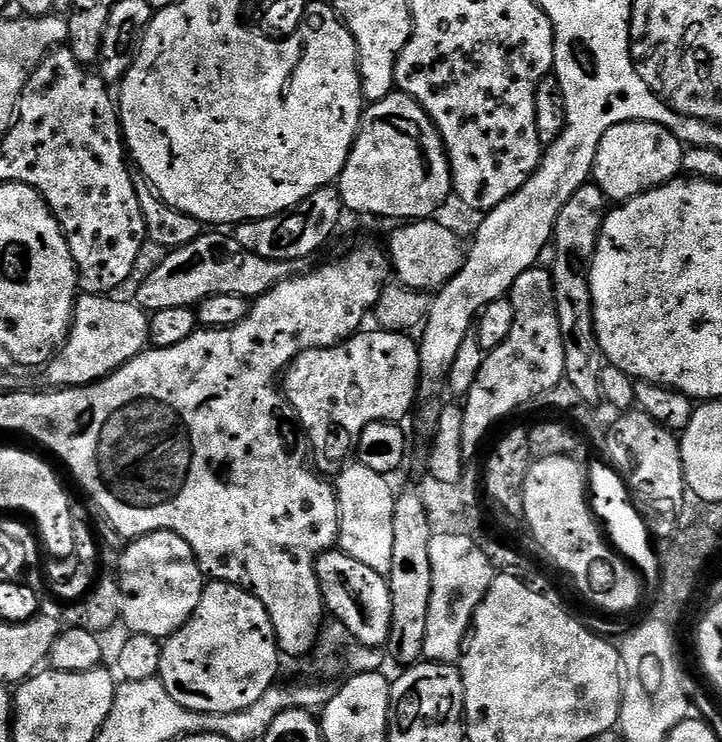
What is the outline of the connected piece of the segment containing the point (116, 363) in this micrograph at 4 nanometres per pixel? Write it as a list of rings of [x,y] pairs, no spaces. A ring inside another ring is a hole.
[[[84,294],[76,301],[72,329],[59,352],[48,361],[46,371],[53,389],[78,388],[112,375],[150,344],[150,316],[139,304],[112,300],[108,294]]]

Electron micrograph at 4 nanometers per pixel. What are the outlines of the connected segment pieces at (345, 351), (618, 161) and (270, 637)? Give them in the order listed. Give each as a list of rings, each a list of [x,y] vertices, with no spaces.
[[[361,330],[332,348],[303,352],[282,376],[282,391],[306,433],[315,467],[324,474],[328,474],[332,464],[343,465],[355,453],[366,426],[383,420],[403,421],[403,416],[418,404],[417,341],[403,332],[368,331]]]
[[[631,120],[618,126],[610,126],[606,134],[602,134],[602,142],[598,142],[598,154],[594,158],[592,167],[592,180],[599,184],[605,196],[612,202],[633,200],[648,192],[651,188],[657,188],[659,184],[669,184],[671,180],[681,175],[684,167],[685,145],[663,124],[651,124],[645,120]]]
[[[217,580],[205,583],[204,593],[194,610],[194,614],[173,636],[169,636],[163,641],[162,662],[160,663],[158,678],[162,682],[162,686],[166,686],[170,698],[174,698],[174,702],[182,702],[182,706],[186,706],[190,710],[195,712],[241,712],[250,706],[254,706],[254,702],[258,702],[258,698],[262,698],[262,694],[266,694],[266,690],[274,687],[277,683],[276,675],[280,672],[280,660],[282,661],[282,653],[279,646],[276,645],[274,626],[270,622],[270,614],[266,610],[266,606],[262,606],[262,602],[258,602],[258,598],[254,598],[254,594],[250,594],[233,584]]]

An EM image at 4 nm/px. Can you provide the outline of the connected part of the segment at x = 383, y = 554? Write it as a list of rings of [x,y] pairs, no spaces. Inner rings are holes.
[[[359,462],[349,463],[340,471],[342,472],[339,478],[336,478],[334,482],[336,496],[339,498],[340,512],[337,547],[339,551],[349,554],[352,558],[357,559],[358,562],[365,563],[372,570],[387,575],[392,565],[393,556],[393,514],[394,506],[396,505],[396,492],[392,490],[389,484],[391,481],[387,477],[378,474],[377,471],[370,470],[366,466],[362,466]]]

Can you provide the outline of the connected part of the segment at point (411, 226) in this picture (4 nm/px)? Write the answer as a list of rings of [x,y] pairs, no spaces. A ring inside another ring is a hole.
[[[429,218],[405,223],[386,243],[391,267],[400,275],[399,283],[405,288],[415,288],[425,294],[439,290],[460,273],[464,265],[466,244],[456,237],[452,228],[439,224],[439,219]],[[432,288],[432,289],[431,289]]]

